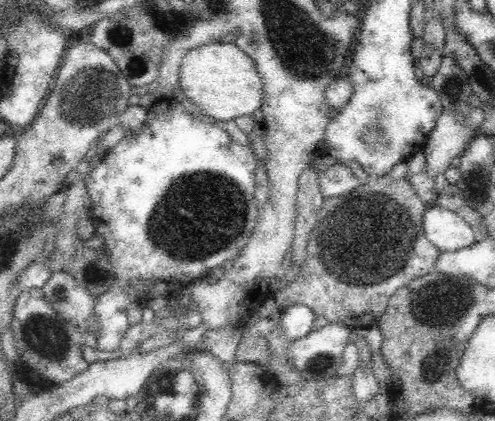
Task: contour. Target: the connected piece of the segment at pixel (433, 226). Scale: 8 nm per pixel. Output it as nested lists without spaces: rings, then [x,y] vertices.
[[[430,204],[423,217],[427,239],[441,251],[468,248],[478,240],[469,222],[450,209]]]

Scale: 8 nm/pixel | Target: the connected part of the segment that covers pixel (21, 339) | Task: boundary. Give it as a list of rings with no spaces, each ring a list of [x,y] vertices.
[[[40,288],[21,290],[13,310],[9,326],[16,348],[20,352],[20,364],[14,376],[28,390],[48,390],[55,384],[70,380],[72,376],[88,368],[88,361],[82,356],[83,331],[64,322],[50,308]]]

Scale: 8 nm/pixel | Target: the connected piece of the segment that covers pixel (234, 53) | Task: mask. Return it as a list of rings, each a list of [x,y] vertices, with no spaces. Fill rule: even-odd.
[[[215,42],[191,48],[179,64],[181,93],[202,115],[220,122],[251,115],[261,106],[263,82],[254,61],[236,44]]]

